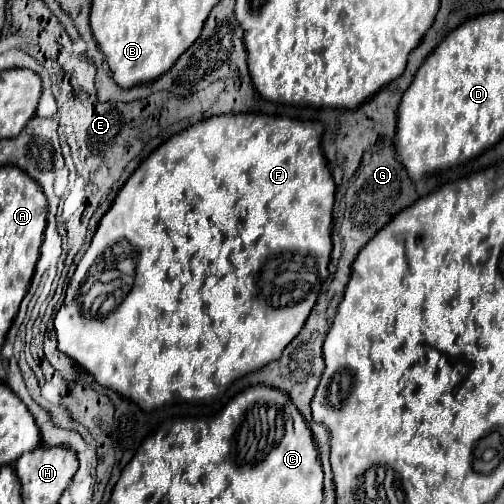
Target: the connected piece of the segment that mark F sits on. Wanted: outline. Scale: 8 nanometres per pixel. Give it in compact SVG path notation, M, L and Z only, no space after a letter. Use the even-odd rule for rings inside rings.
M247 112L201 120L161 144L141 162L119 190L113 206L101 218L89 250L77 264L65 292L65 302L55 316L57 348L81 368L91 372L101 386L119 392L121 396L139 404L143 410L159 408L175 396L185 400L211 400L223 394L233 380L277 360L285 346L301 332L319 296L321 284L329 276L327 266L331 258L335 182L321 148L323 132L325 128L319 122L301 122L286 116ZM241 200L251 202L253 208L239 208Z

